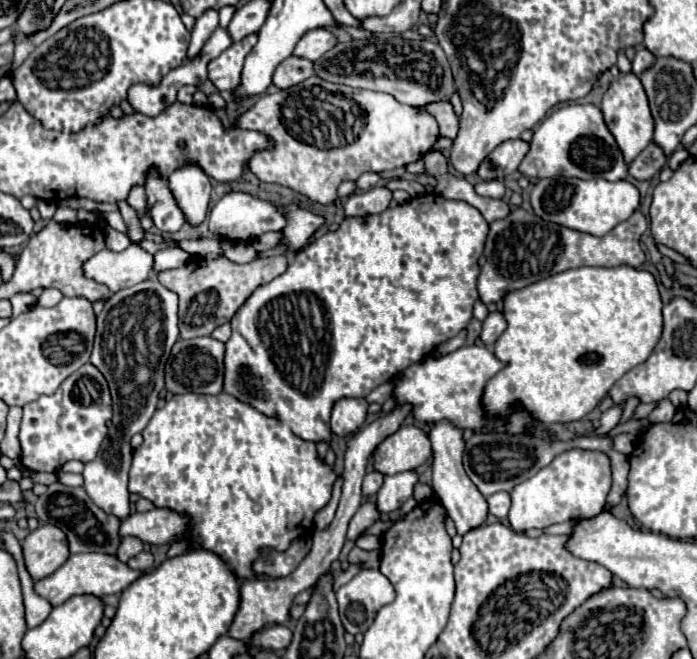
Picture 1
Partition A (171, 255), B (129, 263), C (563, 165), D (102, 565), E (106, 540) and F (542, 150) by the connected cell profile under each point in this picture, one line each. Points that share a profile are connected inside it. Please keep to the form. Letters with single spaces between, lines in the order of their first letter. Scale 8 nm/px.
A
B
C F
D
E

